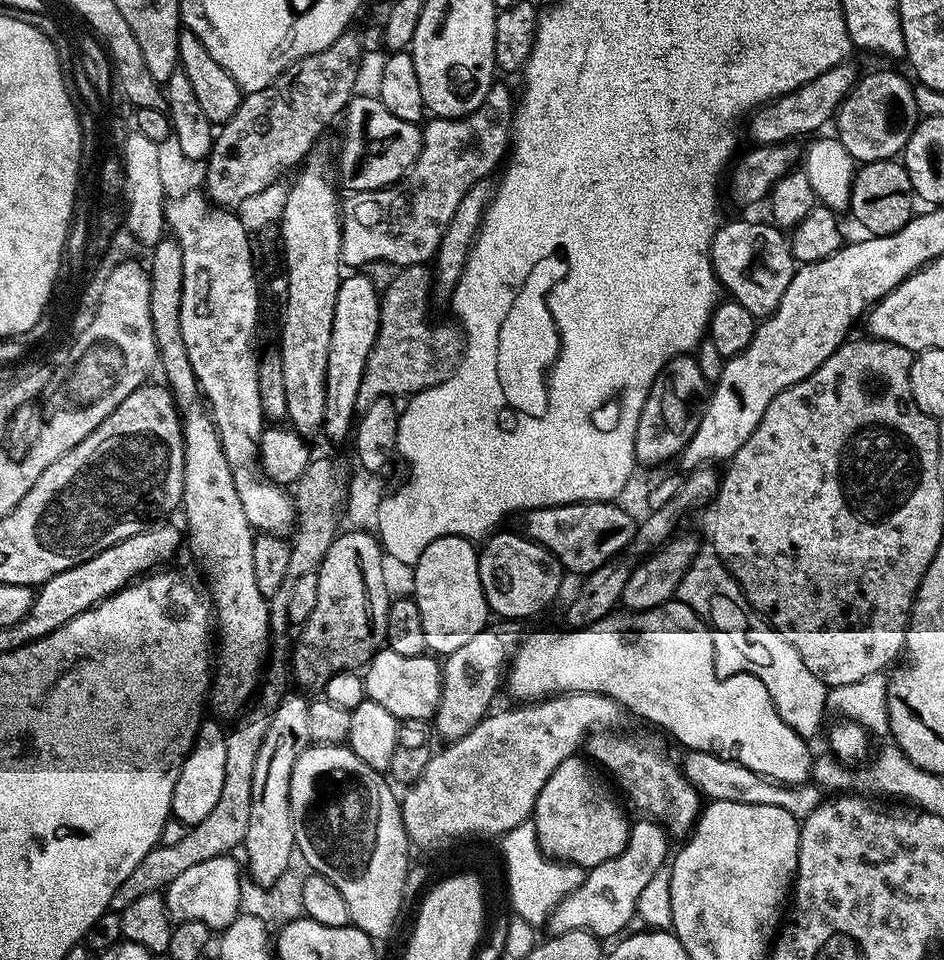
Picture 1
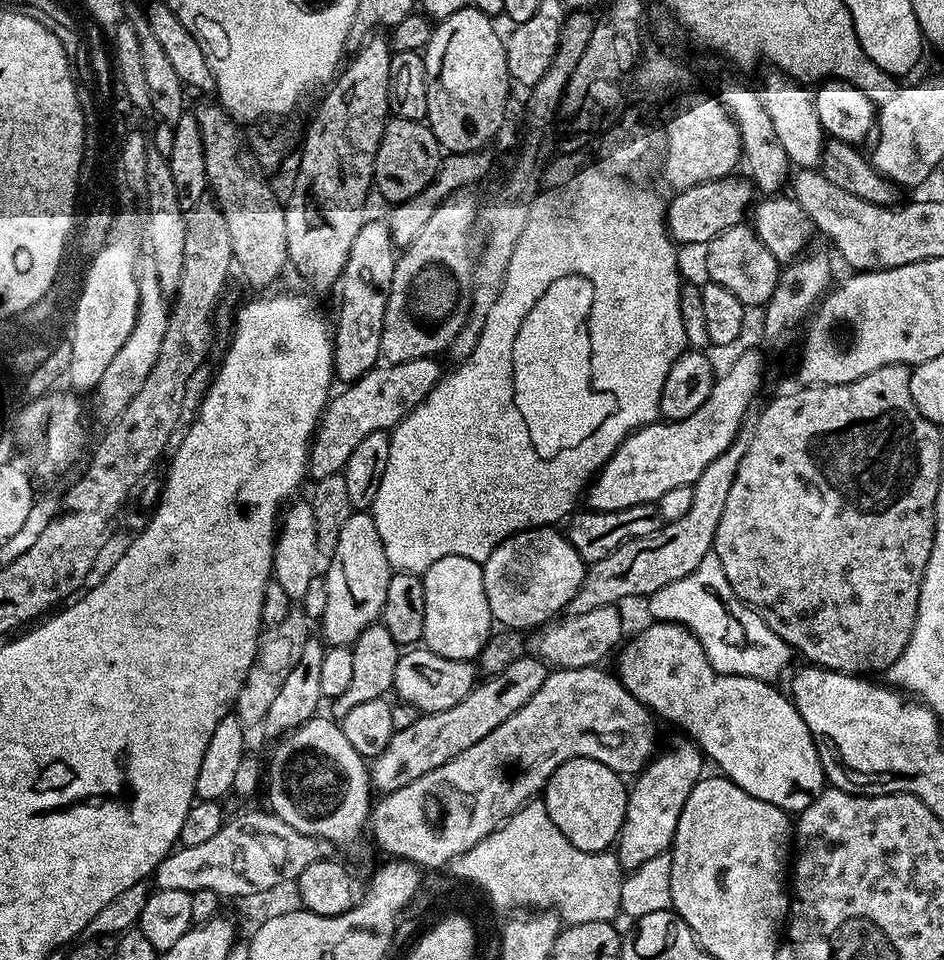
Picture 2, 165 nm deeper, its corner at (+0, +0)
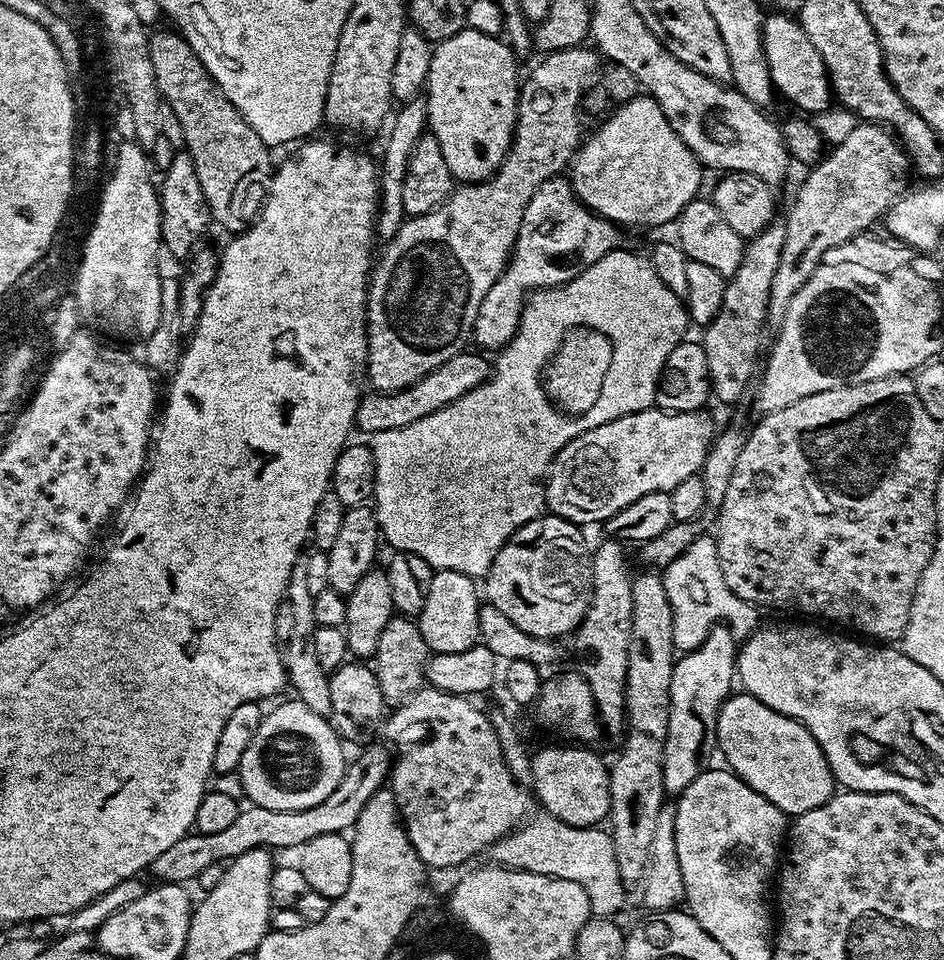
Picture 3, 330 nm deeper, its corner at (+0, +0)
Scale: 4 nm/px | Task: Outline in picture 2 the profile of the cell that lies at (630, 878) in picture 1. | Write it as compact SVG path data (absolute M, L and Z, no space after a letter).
M687 738L679 739L649 762L633 779L636 780L633 784L631 781L624 805L624 820L614 845L614 853L624 870L642 866L644 862L650 862L650 858L658 858L658 854L671 849L682 808L696 783L705 775L706 760L700 749Z

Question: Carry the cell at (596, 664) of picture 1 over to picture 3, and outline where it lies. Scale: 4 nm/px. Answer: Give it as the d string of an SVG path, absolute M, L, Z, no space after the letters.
M740 690L725 700L718 714L714 740L717 745L720 743L723 763L789 818L822 806L834 795L828 759L815 738L803 724L766 706L749 692Z

